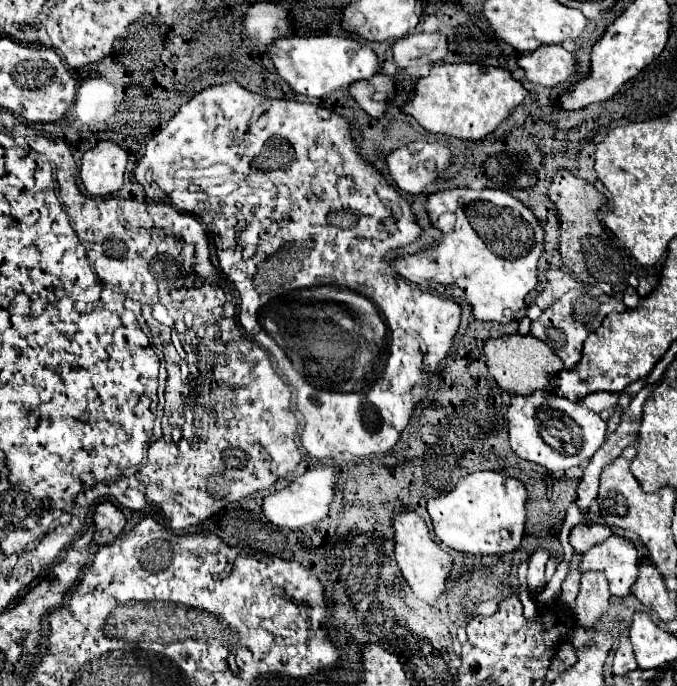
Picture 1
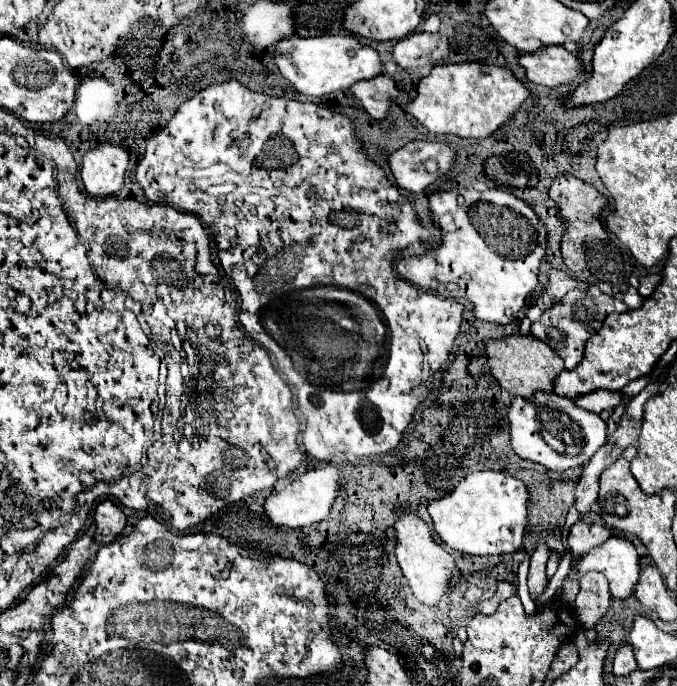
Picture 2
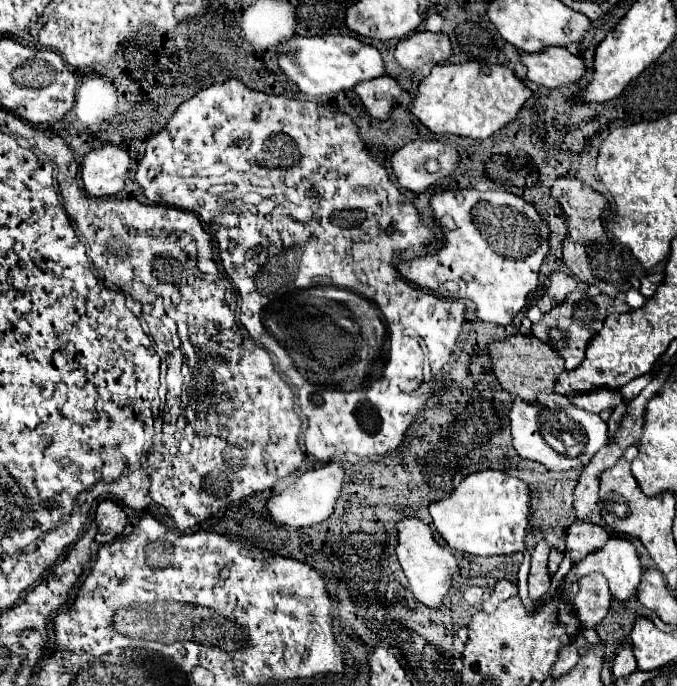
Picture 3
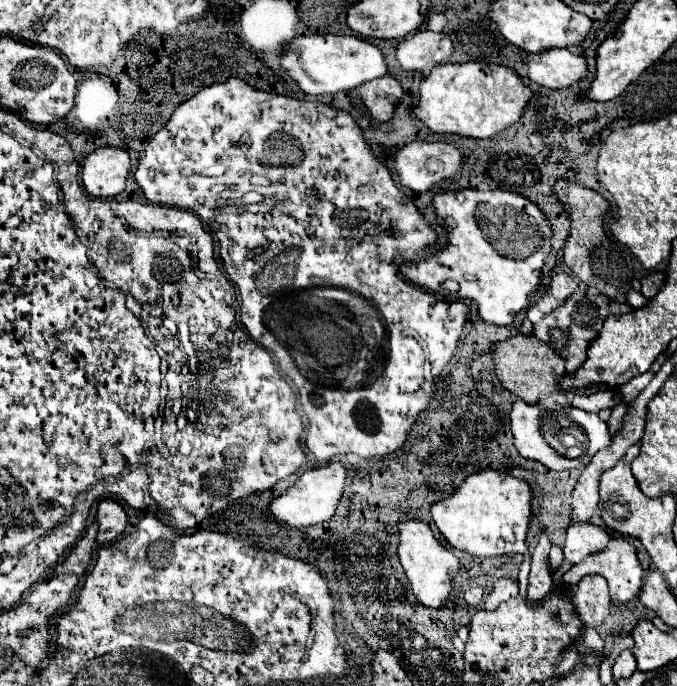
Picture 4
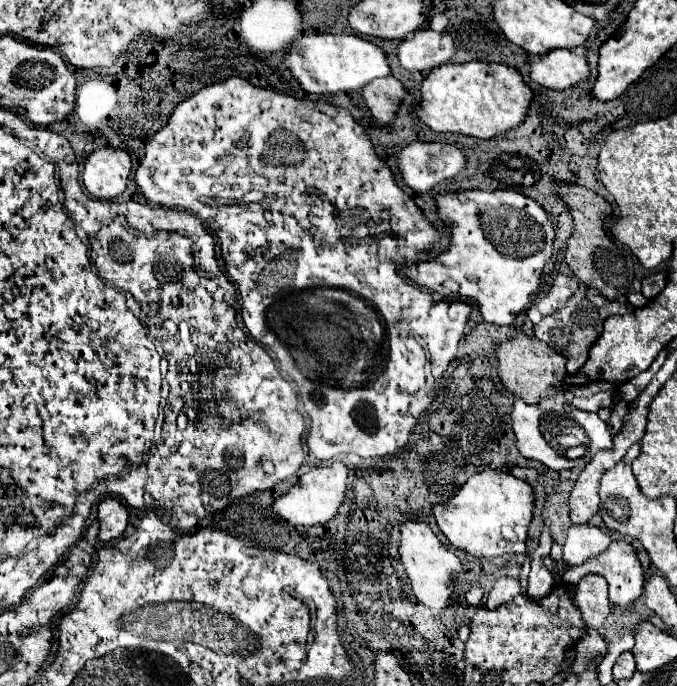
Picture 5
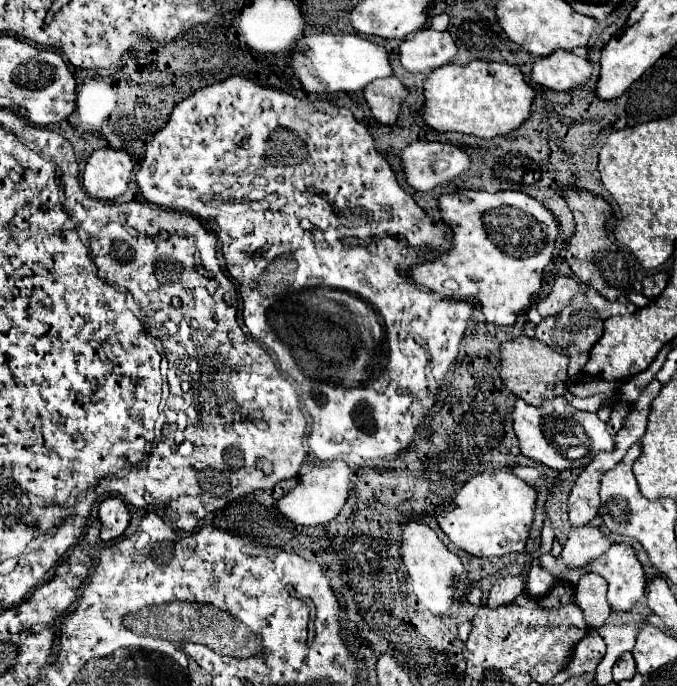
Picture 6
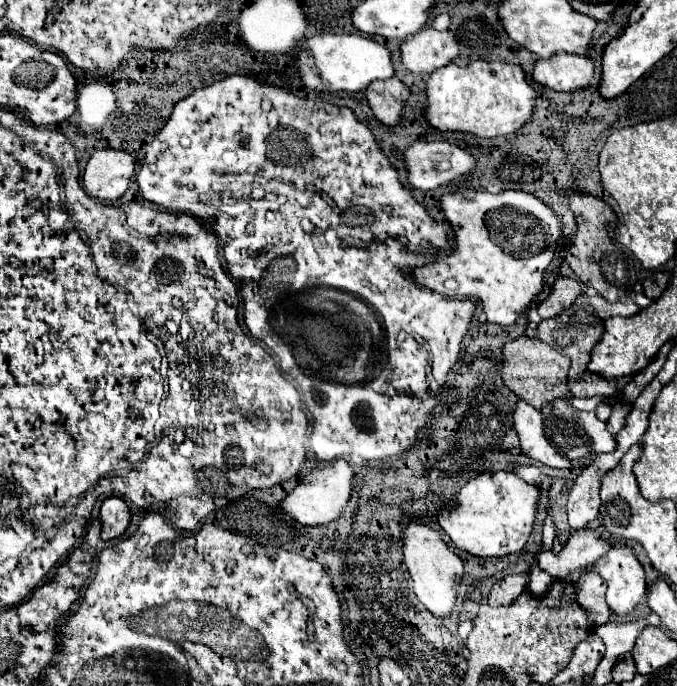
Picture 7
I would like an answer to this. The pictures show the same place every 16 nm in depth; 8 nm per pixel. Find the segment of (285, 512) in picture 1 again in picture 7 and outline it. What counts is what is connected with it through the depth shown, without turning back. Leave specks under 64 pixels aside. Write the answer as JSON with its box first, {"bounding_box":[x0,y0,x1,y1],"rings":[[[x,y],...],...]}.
{"bounding_box":[278,460,354,526],"rings":[[[336,460],[334,464],[324,468],[314,468],[302,478],[302,482],[286,498],[278,502],[278,508],[296,524],[304,524],[304,526],[328,524],[336,520],[342,514],[344,506],[348,504],[352,492],[352,476],[354,472],[344,460]]]}

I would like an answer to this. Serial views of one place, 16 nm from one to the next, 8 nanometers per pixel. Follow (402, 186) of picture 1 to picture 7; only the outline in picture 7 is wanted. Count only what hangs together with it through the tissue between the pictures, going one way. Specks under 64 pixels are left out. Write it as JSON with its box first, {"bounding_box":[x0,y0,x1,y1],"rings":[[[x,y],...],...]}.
{"bounding_box":[404,142,472,192],"rings":[[[414,142],[404,150],[408,184],[422,192],[460,178],[472,164],[472,154],[448,142]]]}

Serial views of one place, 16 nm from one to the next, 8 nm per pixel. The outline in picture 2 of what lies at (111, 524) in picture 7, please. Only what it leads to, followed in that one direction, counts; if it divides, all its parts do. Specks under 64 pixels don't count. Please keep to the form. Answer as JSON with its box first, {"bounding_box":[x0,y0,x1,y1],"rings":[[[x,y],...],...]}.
{"bounding_box":[94,500,126,544],"rings":[[[104,500],[96,506],[94,522],[96,522],[94,542],[96,544],[108,544],[108,542],[114,542],[116,536],[120,536],[120,532],[124,530],[126,516],[114,502]]]}

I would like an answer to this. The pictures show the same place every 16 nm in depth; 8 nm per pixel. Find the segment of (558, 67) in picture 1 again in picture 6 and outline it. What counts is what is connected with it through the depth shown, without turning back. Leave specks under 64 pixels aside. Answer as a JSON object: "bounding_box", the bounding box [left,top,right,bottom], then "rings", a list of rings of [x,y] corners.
{"bounding_box":[532,52,592,90],"rings":[[[552,52],[552,56],[536,56],[532,62],[532,82],[552,88],[570,90],[586,84],[592,74],[592,64],[572,52]]]}

